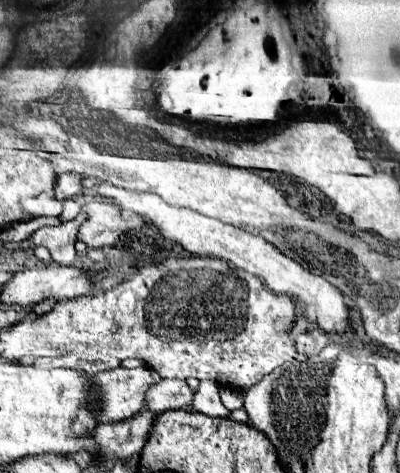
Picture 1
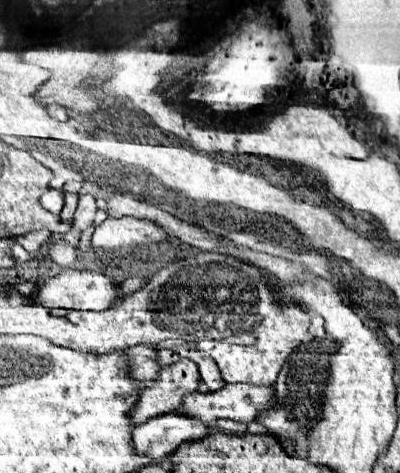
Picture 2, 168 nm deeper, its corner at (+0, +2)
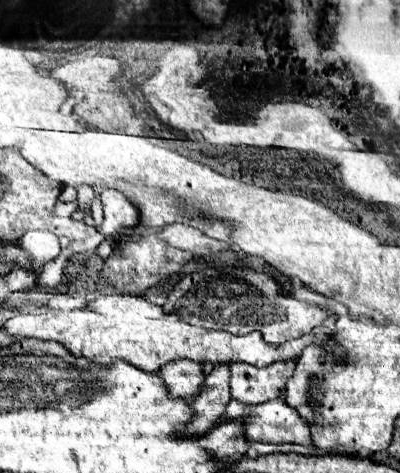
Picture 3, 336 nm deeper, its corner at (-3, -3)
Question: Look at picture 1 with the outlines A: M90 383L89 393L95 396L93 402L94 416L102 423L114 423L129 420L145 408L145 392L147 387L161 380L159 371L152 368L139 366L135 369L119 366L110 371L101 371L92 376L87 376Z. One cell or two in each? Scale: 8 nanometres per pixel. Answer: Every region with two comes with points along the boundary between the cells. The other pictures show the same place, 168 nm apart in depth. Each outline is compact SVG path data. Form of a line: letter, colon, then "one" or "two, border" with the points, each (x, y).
A: one

